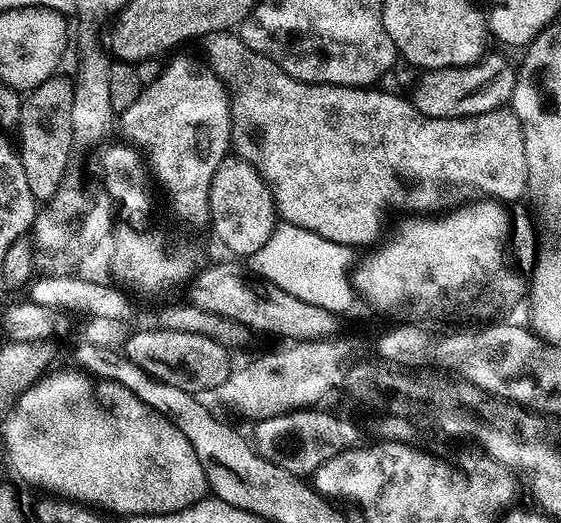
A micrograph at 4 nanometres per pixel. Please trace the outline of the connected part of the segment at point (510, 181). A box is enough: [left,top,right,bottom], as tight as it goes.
[202,30,528,248]

